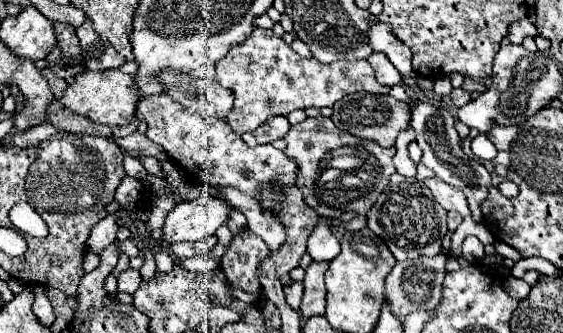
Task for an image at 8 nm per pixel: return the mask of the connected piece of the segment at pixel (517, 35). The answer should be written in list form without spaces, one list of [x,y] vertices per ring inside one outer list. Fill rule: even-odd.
[[[522,19],[522,21],[514,21],[512,27],[510,27],[510,33],[508,33],[508,39],[516,45],[520,45],[526,37],[536,37],[536,27],[528,21],[528,19]]]

